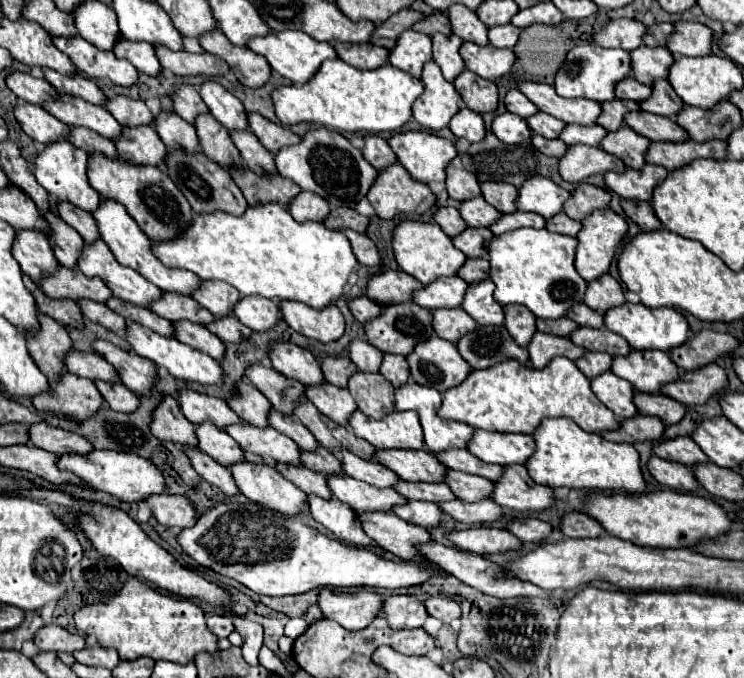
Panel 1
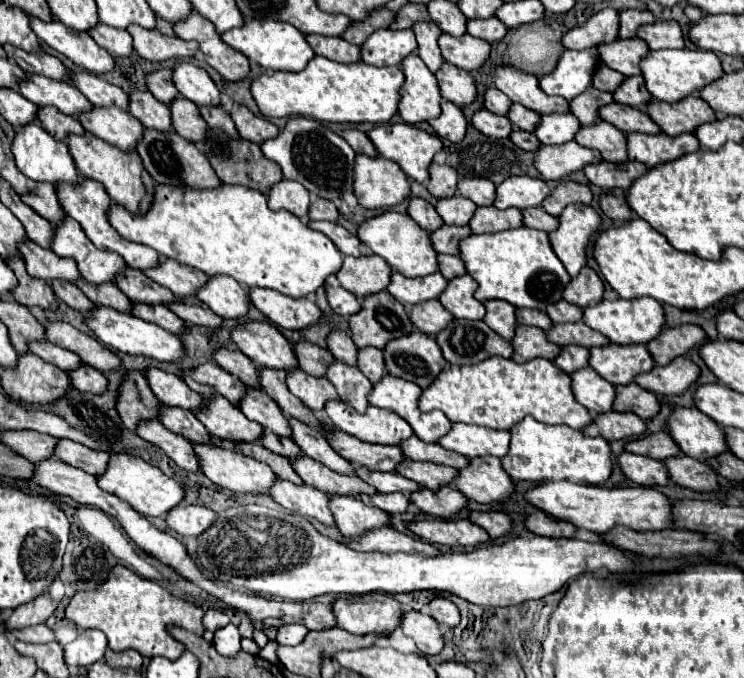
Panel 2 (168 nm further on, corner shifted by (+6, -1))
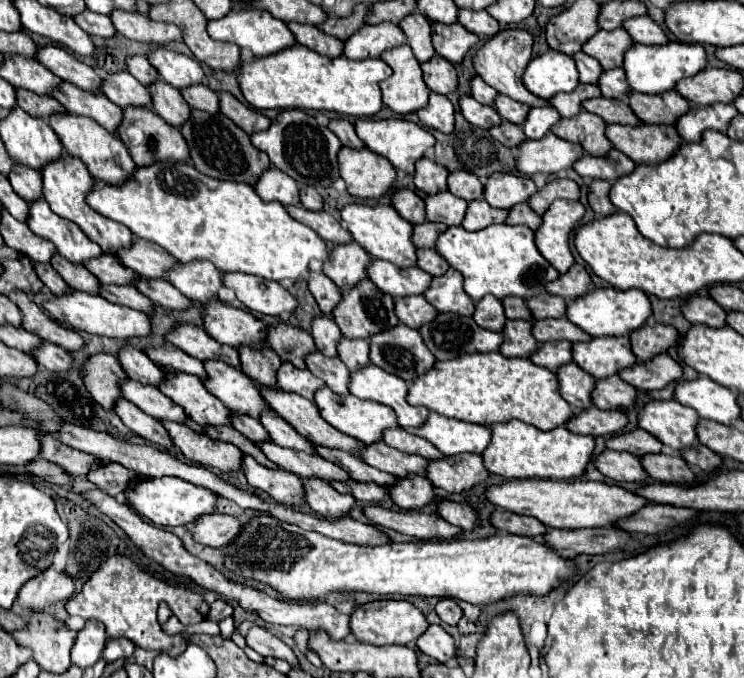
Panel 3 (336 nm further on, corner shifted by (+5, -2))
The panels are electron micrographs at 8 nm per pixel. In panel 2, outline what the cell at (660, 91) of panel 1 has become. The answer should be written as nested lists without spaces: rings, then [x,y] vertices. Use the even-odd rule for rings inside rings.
[[[637,75],[637,77],[627,77],[625,83],[613,93],[613,99],[617,103],[623,103],[623,105],[629,105],[629,107],[635,107],[635,109],[641,109],[645,111],[651,103],[651,95],[649,91],[645,89],[645,83],[643,83],[643,77]]]

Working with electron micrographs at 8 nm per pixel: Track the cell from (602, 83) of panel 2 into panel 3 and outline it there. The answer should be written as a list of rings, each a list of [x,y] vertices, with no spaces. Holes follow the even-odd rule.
[[[576,52],[572,54],[578,74],[580,74],[580,82],[582,84],[596,84],[598,76],[602,74],[602,66],[598,64],[598,60],[594,60],[592,56],[584,54],[584,52]]]

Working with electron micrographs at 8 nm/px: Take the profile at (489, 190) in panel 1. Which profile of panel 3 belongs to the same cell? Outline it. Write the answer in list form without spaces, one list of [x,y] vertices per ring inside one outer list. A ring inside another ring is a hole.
[[[456,170],[456,172],[448,174],[448,192],[452,192],[454,196],[458,196],[466,202],[482,198],[482,188],[484,186],[480,184],[480,180],[470,172]]]

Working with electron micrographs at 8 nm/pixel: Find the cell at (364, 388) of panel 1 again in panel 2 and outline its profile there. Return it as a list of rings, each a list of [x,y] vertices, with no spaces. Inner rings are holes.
[[[333,363],[327,371],[327,379],[335,385],[341,401],[349,403],[355,411],[365,413],[369,407],[369,393],[373,391],[373,383],[357,371],[357,367],[349,367],[343,363]]]

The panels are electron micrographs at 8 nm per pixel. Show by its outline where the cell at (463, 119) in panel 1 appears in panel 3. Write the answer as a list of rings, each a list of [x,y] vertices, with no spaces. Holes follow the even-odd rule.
[[[430,92],[428,104],[424,108],[416,110],[416,114],[418,114],[420,122],[428,128],[436,128],[444,134],[450,134],[454,130],[454,106],[442,94]]]

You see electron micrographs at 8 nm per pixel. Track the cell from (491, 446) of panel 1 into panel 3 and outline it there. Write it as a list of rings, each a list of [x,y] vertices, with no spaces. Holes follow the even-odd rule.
[[[430,412],[422,426],[406,430],[432,442],[444,456],[454,456],[460,452],[482,454],[490,442],[490,430],[486,426],[444,418],[436,412]]]

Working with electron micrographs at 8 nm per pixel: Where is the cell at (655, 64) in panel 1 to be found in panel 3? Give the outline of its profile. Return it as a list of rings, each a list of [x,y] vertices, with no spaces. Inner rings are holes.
[[[616,28],[610,32],[608,30],[596,32],[590,40],[584,42],[582,50],[592,58],[596,58],[606,70],[606,68],[622,66],[622,52],[630,48],[630,44],[632,44],[630,34],[624,28]]]

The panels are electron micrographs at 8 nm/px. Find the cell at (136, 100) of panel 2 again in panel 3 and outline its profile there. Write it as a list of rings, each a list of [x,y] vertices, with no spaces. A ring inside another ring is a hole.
[[[128,70],[106,74],[102,80],[102,92],[116,106],[150,106],[150,94],[144,84],[140,84]]]

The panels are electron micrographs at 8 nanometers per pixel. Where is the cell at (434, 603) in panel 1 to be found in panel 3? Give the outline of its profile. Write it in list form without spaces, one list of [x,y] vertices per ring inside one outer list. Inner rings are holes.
[[[442,598],[436,604],[436,614],[440,616],[440,620],[444,620],[446,624],[452,624],[452,626],[458,624],[458,620],[462,618],[462,610],[452,598]]]

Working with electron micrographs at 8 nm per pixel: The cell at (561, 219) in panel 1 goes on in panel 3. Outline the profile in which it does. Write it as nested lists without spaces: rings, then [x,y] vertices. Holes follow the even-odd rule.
[[[522,202],[522,204],[516,204],[514,208],[510,208],[506,224],[524,224],[524,226],[536,230],[540,220],[542,220],[542,216],[538,216],[526,202]]]

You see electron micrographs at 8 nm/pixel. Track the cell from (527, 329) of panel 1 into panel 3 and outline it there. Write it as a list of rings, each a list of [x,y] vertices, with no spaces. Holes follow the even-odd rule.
[[[484,296],[482,300],[474,302],[472,318],[482,328],[494,330],[494,332],[502,332],[502,324],[506,322],[506,316],[502,312],[502,304],[494,296]]]

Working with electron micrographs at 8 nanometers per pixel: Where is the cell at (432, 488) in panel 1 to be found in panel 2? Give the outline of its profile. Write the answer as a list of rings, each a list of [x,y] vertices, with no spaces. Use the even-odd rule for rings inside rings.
[[[355,465],[357,467],[357,475],[367,481],[371,487],[377,487],[379,493],[405,493],[411,495],[415,491],[421,489],[419,483],[399,475],[399,473],[377,473],[377,471],[369,471],[367,467]]]

